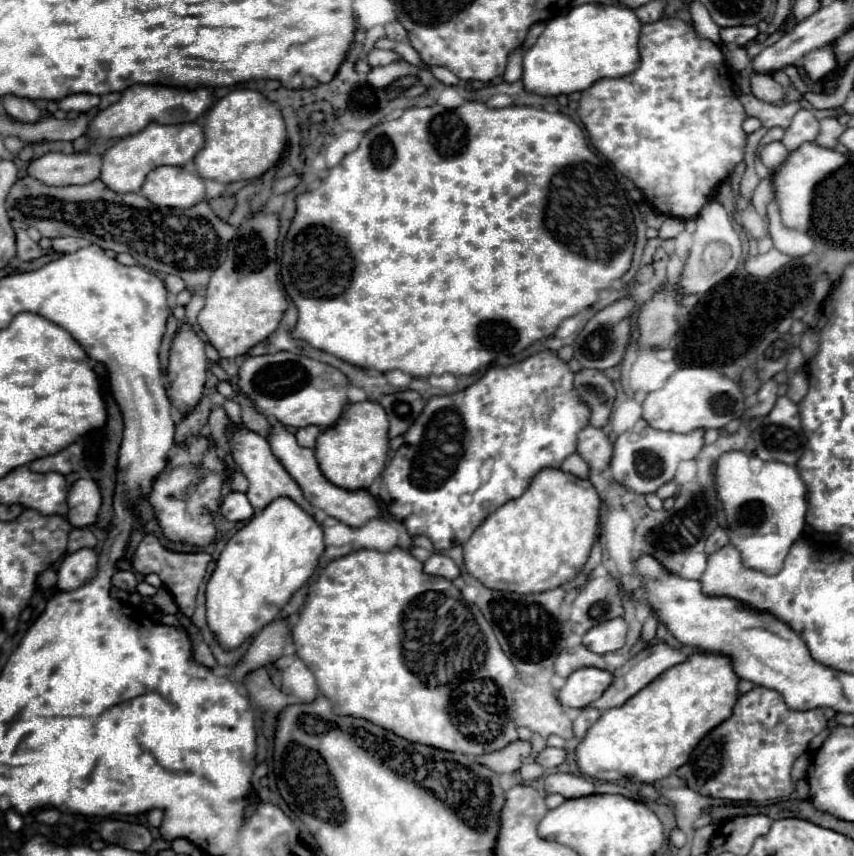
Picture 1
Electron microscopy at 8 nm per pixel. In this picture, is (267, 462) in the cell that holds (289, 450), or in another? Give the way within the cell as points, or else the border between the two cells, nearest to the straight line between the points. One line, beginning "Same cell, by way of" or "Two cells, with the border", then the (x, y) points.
Two cells, with the border (267, 437), (272, 445), (273, 453), (280, 458), (285, 469), (289, 470), (293, 479), (301, 486), (305, 499), (320, 512)

